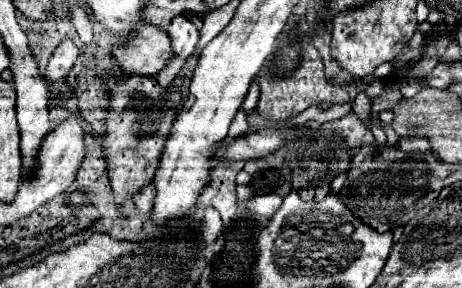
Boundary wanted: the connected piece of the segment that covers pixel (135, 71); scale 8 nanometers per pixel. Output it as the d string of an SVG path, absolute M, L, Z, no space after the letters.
M140 24L130 42L118 42L112 46L112 56L118 60L122 76L156 76L168 62L170 40L164 30L152 28L152 24Z

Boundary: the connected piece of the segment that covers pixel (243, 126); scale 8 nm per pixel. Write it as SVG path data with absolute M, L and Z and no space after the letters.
M242 110L242 112L240 112L240 114L236 114L236 118L232 120L232 124L230 124L230 132L228 132L228 136L226 136L226 138L236 140L236 136L238 136L238 138L240 138L240 136L246 136L246 134L248 134L248 130L250 130L250 122L248 122L246 112Z

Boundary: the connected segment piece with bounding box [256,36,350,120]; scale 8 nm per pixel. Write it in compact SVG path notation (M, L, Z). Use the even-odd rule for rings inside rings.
M306 36L302 40L302 62L300 68L288 76L288 78L276 78L276 76L262 76L260 78L260 100L258 100L258 114L266 120L286 120L290 116L300 114L302 110L322 104L322 102L330 102L330 104L344 104L350 102L350 96L346 90L342 90L340 86L334 86L330 82L326 82L324 76L324 64L322 58L318 54L318 50L312 46L310 36Z

